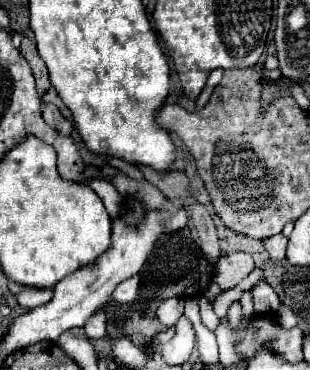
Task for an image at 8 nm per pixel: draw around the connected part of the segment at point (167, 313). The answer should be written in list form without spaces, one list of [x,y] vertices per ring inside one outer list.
[[[166,299],[160,303],[156,315],[164,327],[170,327],[182,317],[182,309],[184,309],[184,299]]]

